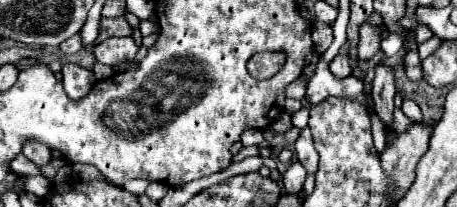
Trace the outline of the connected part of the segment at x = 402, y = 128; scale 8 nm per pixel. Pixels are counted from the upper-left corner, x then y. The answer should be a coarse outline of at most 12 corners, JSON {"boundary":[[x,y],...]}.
{"boundary":[[394,108],[396,132],[406,132],[412,120],[406,118],[400,108]]}

